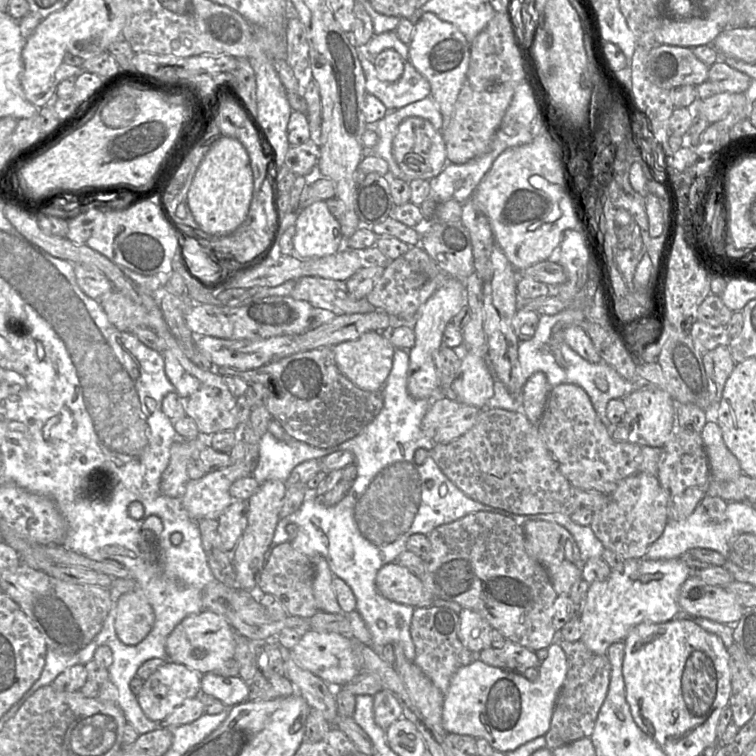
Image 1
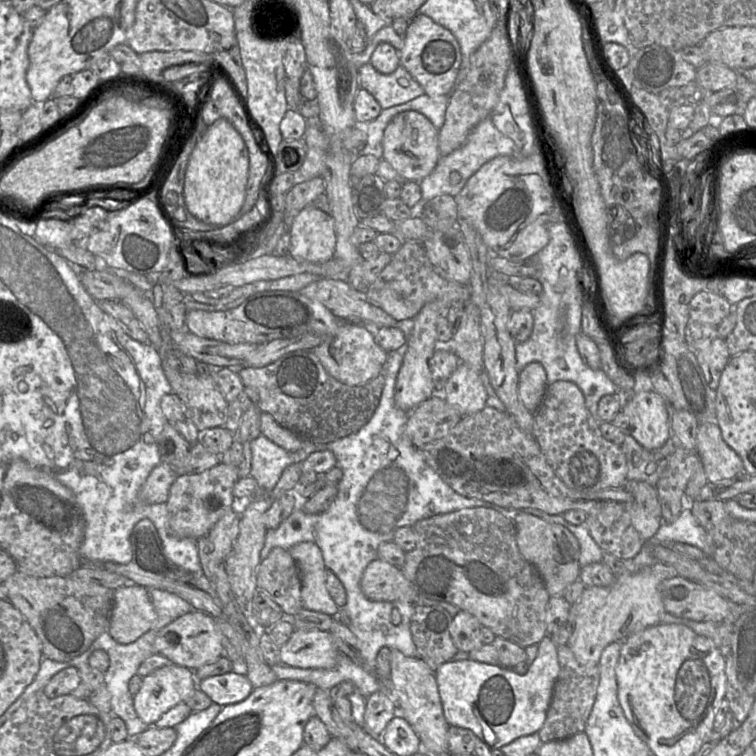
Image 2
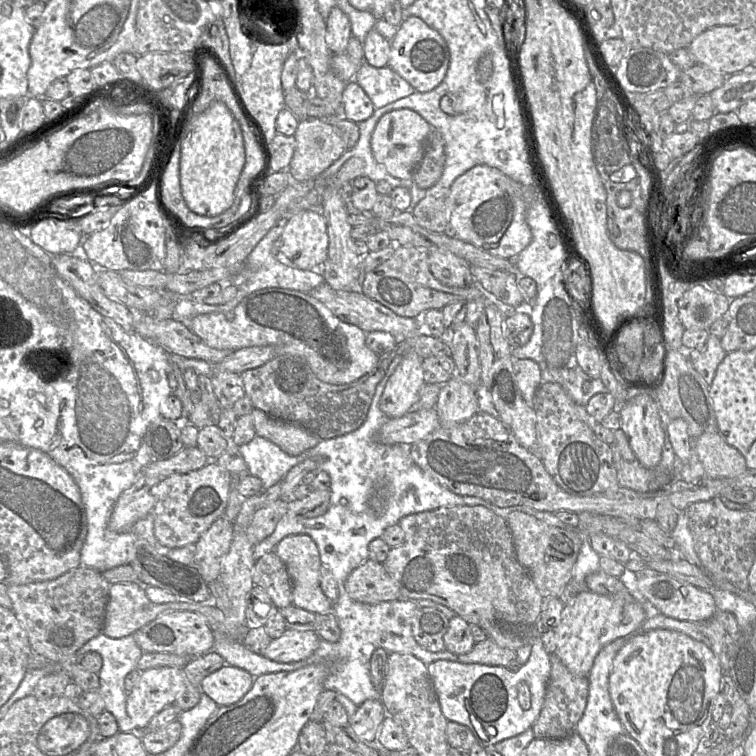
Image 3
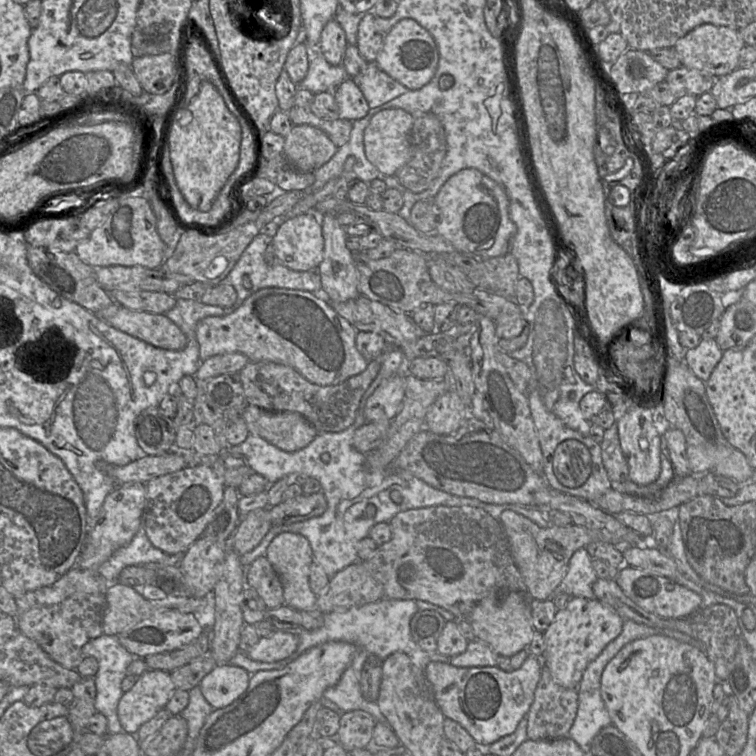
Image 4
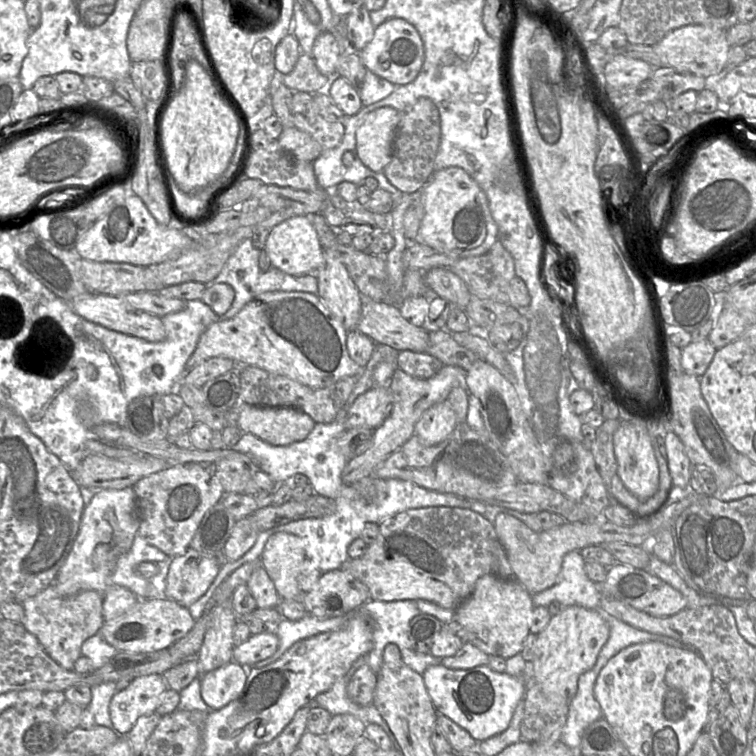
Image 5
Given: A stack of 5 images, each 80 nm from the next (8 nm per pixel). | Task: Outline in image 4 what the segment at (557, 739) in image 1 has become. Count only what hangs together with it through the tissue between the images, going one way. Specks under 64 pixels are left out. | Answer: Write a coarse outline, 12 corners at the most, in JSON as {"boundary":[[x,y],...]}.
{"boundary":[[543,668],[526,715],[527,737],[567,737],[578,688]]}

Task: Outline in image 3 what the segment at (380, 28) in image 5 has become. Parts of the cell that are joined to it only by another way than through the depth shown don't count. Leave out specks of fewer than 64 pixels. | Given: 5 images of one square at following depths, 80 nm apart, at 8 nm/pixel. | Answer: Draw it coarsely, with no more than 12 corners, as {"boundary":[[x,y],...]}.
{"boundary":[[405,18],[388,65],[418,92],[444,79],[450,52],[421,18]]}

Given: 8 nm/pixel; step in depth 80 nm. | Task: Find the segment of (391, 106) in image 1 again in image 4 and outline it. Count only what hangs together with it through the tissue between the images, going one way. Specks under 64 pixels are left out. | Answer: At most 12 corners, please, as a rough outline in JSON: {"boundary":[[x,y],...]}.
{"boundary":[[375,62],[352,79],[370,108],[409,90]]}

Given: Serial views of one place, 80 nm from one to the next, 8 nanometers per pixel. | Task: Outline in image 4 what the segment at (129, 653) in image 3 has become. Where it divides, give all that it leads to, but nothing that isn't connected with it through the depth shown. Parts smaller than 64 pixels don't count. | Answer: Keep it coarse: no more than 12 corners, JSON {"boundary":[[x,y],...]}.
{"boundary":[[104,633],[82,647],[99,665],[94,707],[109,734],[124,732],[117,706],[136,657]]}

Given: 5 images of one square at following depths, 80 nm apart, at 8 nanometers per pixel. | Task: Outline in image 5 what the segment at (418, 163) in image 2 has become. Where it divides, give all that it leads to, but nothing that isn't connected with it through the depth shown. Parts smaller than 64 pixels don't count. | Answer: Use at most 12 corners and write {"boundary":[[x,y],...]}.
{"boundary":[[381,107],[356,131],[356,152],[383,172],[400,112]]}

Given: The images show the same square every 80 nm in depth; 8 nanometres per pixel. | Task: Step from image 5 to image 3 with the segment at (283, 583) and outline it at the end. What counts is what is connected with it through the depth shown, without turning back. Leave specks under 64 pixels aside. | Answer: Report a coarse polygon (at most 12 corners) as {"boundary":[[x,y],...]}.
{"boundary":[[305,534],[284,537],[273,552],[292,582],[292,605],[328,614],[322,563]]}

